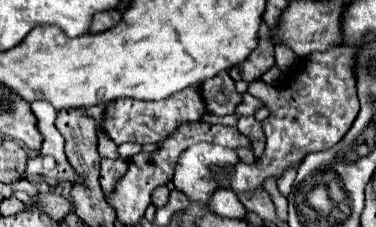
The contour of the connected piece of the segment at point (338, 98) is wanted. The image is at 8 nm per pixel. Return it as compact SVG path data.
M336 46L326 52L314 52L304 60L304 66L294 78L280 85L267 84L261 79L248 86L248 94L258 96L270 110L270 118L262 122L266 134L266 150L262 158L254 164L238 162L234 174L228 178L230 190L244 192L252 188L262 188L262 182L270 176L280 176L292 164L296 166L308 152L326 150L338 144L350 130L358 116L358 96L356 80L352 74L356 46Z

